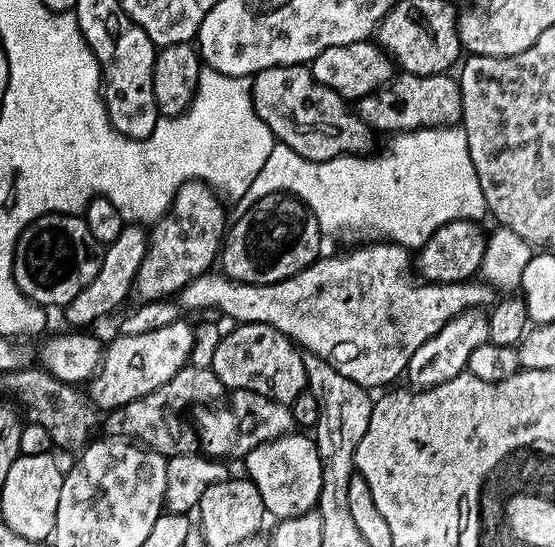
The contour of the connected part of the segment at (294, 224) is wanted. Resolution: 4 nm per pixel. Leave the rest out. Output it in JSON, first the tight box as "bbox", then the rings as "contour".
{"bbox":[220,195,323,283],"contour":[[[269,195],[229,224],[220,248],[220,271],[241,283],[284,281],[317,261],[323,254],[322,242],[316,217],[296,196]]]}

